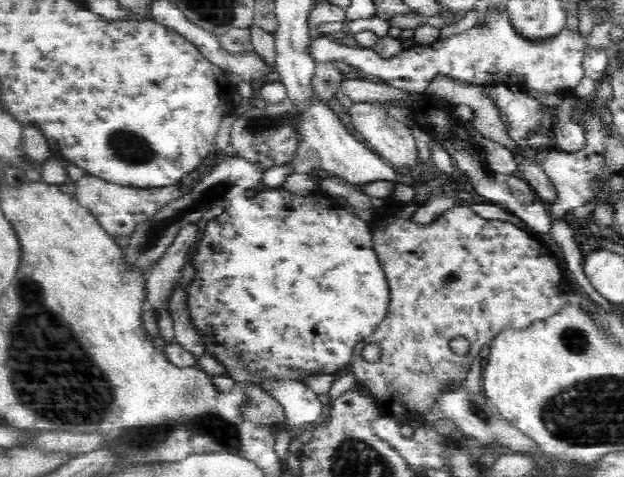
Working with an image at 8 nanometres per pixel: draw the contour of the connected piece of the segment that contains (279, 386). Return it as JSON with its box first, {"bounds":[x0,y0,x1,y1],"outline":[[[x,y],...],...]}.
{"bounds":[264,381,325,429],"outline":[[[277,381],[264,390],[285,407],[288,422],[299,429],[304,424],[317,424],[324,418],[325,404],[319,400],[319,394],[301,382]]]}

